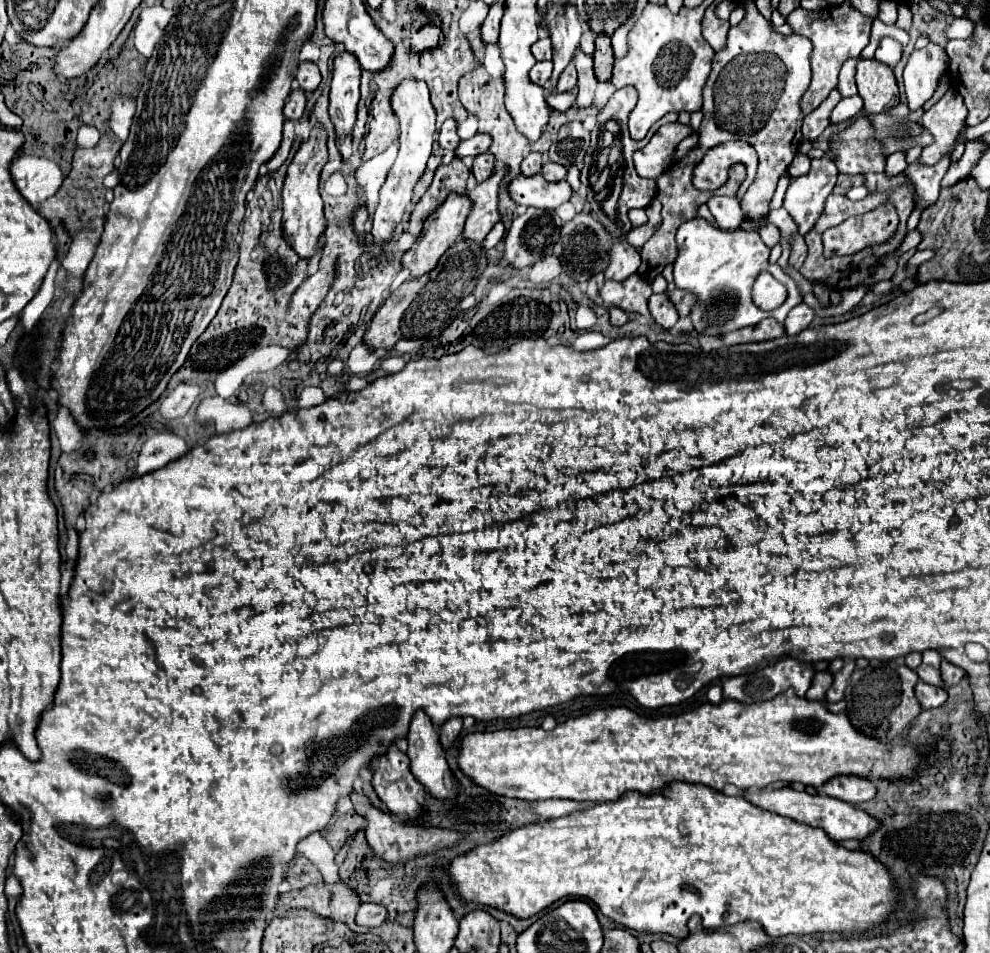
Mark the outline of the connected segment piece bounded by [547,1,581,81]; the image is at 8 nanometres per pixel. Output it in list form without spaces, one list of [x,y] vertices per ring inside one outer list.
[[[571,1],[565,3],[561,15],[555,15],[547,21],[549,39],[553,43],[553,75],[551,81],[557,81],[561,71],[571,63],[575,49],[581,39],[581,21],[577,19],[577,11]]]

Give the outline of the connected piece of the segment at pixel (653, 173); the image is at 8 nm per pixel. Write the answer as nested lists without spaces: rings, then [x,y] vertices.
[[[681,123],[663,125],[651,137],[647,147],[643,147],[641,151],[637,151],[633,155],[639,177],[657,179],[657,177],[661,177],[661,173],[671,169],[671,165],[677,163],[675,149],[687,135],[691,135],[691,127],[685,127]]]

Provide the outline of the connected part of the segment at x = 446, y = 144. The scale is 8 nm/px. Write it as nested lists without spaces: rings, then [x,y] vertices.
[[[447,119],[441,129],[439,129],[439,135],[437,135],[437,143],[443,147],[443,149],[449,149],[449,151],[455,151],[457,145],[459,145],[459,137],[457,137],[457,123],[453,119]]]

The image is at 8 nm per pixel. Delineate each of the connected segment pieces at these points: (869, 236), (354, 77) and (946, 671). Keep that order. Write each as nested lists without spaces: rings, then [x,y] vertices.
[[[879,205],[877,209],[861,215],[849,217],[835,229],[823,233],[823,254],[825,257],[851,255],[868,246],[882,244],[890,239],[898,226],[898,215],[893,205]]]
[[[347,51],[341,53],[333,63],[333,79],[329,93],[329,117],[335,127],[337,143],[341,143],[353,131],[359,103],[359,77],[361,67],[357,57],[349,55]]]
[[[941,661],[941,677],[945,681],[945,687],[951,687],[951,685],[957,685],[957,681],[961,681],[965,675],[965,671],[949,661]]]

